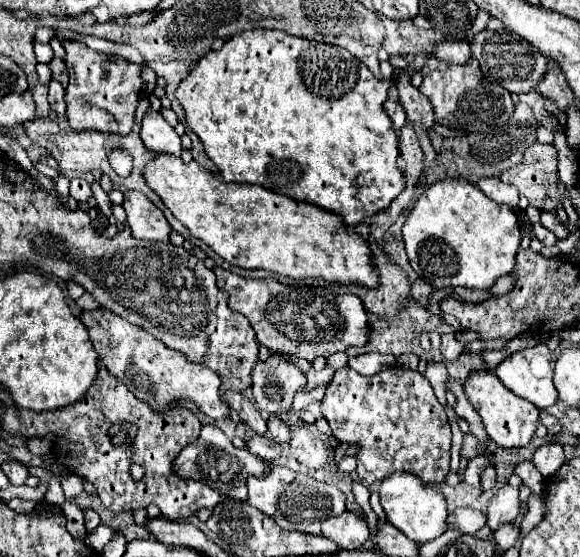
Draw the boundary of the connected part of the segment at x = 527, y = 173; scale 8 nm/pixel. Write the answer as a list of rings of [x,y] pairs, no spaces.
[[[534,143],[524,161],[500,175],[504,183],[518,187],[530,205],[556,215],[558,197],[558,151],[554,145]]]

